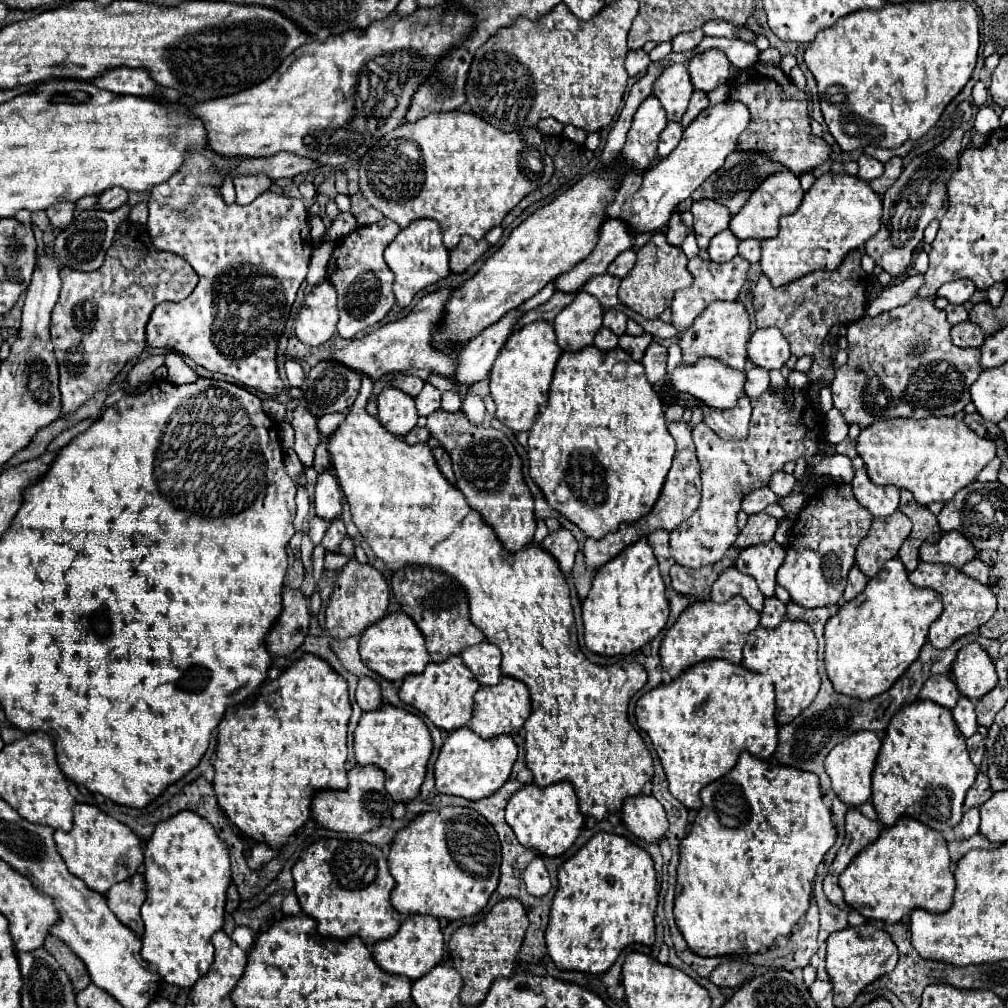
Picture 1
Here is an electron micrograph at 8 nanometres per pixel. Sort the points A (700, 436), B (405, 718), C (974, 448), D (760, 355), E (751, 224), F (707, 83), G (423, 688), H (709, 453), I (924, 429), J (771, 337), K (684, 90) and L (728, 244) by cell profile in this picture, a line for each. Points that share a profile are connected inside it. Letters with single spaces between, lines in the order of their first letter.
A H
B
C I
D J
E
F
G
K
L

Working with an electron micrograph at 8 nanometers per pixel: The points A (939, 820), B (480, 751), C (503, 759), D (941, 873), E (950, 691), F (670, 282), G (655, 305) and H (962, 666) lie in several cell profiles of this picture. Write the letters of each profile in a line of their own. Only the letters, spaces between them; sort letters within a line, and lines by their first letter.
A
B C
D
E
F G
H

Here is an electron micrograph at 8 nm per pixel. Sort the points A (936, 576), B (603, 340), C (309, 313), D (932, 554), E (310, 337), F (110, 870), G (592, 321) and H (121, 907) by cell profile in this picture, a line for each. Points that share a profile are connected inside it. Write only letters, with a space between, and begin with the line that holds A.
A
B
C E
D
F
G
H

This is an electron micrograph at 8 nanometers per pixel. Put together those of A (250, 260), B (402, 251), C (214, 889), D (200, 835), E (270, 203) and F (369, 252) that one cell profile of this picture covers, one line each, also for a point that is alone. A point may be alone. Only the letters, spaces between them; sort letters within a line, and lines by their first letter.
A E
B
C D
F

